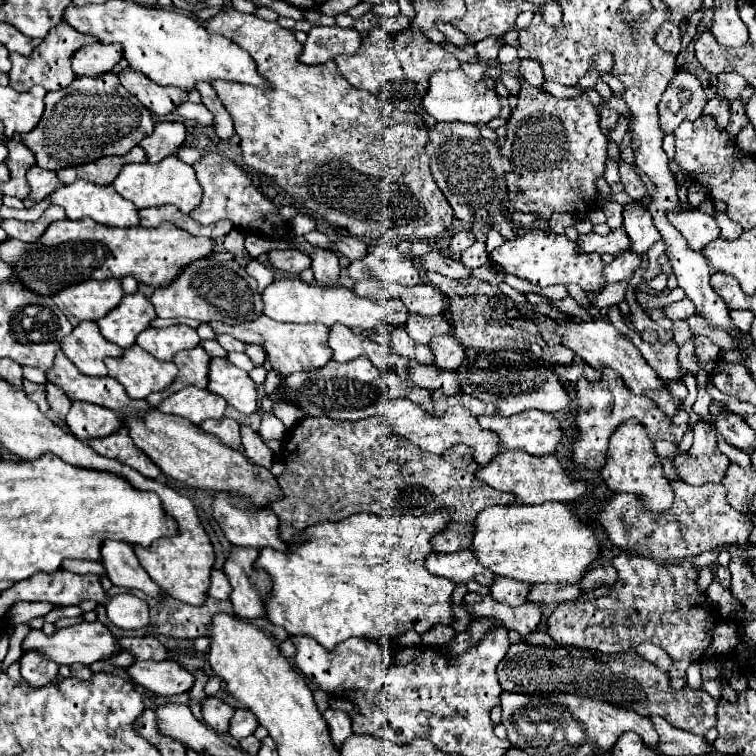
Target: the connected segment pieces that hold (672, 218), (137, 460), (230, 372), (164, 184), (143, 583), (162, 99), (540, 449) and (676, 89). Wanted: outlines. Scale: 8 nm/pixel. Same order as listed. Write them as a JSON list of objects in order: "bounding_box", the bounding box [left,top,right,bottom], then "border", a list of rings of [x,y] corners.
[{"bounding_box":[667,208,721,250],"border":[[[697,208],[671,212],[667,214],[667,220],[681,232],[691,250],[701,250],[707,242],[719,238],[721,232],[713,214],[701,212]]]},{"bounding_box":[89,430,161,478],"border":[[[117,430],[107,438],[97,438],[97,440],[89,440],[89,446],[105,456],[105,458],[113,458],[119,460],[131,468],[135,468],[137,472],[141,472],[147,478],[157,478],[161,474],[161,470],[133,444],[133,440],[129,438],[127,430]]]},{"bounding_box":[209,358,257,414],"border":[[[211,358],[209,372],[209,392],[225,398],[227,404],[243,414],[253,414],[257,410],[257,388],[249,374],[227,358]]]},{"bounding_box":[111,156,201,214],"border":[[[167,156],[159,164],[125,164],[111,184],[125,200],[133,202],[139,210],[151,206],[173,204],[183,214],[189,214],[201,202],[201,186],[189,164],[181,162],[177,156]]]},{"bounding_box":[103,542,159,596],"border":[[[103,542],[103,566],[109,576],[109,580],[117,586],[125,588],[137,588],[145,594],[159,596],[159,586],[151,582],[149,574],[139,566],[139,560],[135,558],[135,552],[131,544],[127,542]]]},{"bounding_box":[119,68,187,116],"border":[[[131,68],[121,70],[119,80],[127,92],[137,96],[139,102],[143,102],[143,106],[147,106],[157,116],[175,112],[177,106],[181,104],[181,100],[187,98],[187,92],[175,90],[173,86],[157,86],[145,74],[139,74]]]},{"bounding_box":[479,410,561,456],"border":[[[527,410],[515,416],[501,416],[499,412],[491,414],[491,416],[479,416],[479,426],[493,430],[499,436],[499,450],[525,450],[533,456],[545,456],[545,454],[553,454],[555,446],[561,440],[561,426],[555,420],[553,414],[547,412],[539,412],[539,410]]]},{"bounding_box":[659,72,707,134],"border":[[[677,72],[659,102],[661,130],[667,134],[683,120],[697,120],[705,104],[707,98],[699,80],[689,72]]]}]

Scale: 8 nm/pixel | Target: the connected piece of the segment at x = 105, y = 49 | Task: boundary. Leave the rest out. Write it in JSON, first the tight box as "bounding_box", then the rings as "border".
{"bounding_box":[73,44,121,76],"border":[[[89,44],[79,48],[73,58],[75,76],[97,76],[109,72],[121,60],[121,46],[111,44]]]}

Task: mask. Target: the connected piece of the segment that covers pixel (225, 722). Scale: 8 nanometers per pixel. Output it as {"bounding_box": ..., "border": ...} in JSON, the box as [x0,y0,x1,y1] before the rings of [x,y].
{"bounding_box":[201,696,233,734],"border":[[[209,696],[203,700],[203,706],[201,706],[201,712],[203,712],[203,720],[219,734],[227,732],[229,728],[229,720],[233,716],[233,708],[229,704],[225,704],[223,700],[215,698],[215,696]]]}

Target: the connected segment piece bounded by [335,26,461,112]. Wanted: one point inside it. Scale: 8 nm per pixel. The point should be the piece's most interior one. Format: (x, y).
(397, 66)

